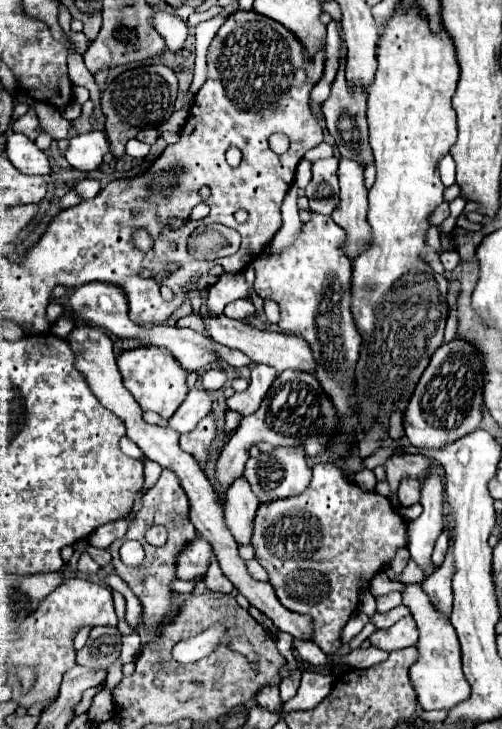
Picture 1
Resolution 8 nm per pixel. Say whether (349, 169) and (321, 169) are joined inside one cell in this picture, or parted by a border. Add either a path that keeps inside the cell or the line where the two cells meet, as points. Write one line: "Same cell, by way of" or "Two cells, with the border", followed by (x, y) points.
Two cells, with the border (331, 215), (331, 213), (334, 211), (334, 208), (338, 205), (339, 202), (340, 187), (337, 173), (339, 166), (339, 156)

